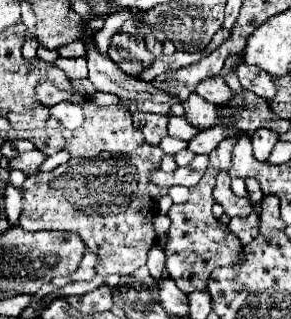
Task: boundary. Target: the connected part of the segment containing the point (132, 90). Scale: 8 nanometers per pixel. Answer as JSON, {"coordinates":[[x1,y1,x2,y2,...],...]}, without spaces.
{"coordinates":[[93,35,85,39,89,45,89,81,95,85,97,91,107,91,115,93,117,97,131,99,131,101,155,101,155,103,179,103,175,97,169,97,161,89,157,89,153,83,125,75,119,65,115,65,109,57,103,57,97,53,97,47,93,43]]}

